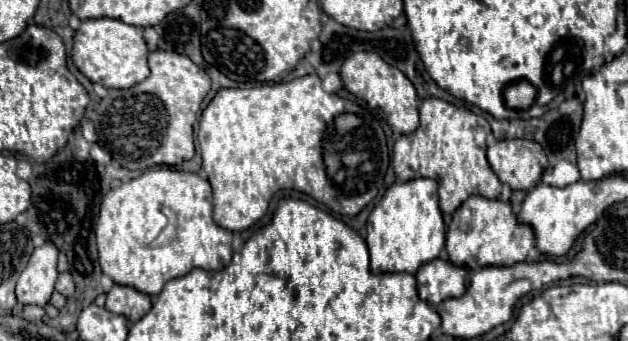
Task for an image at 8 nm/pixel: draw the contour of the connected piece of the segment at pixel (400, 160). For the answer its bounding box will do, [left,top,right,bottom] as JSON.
[392,96,502,214]

